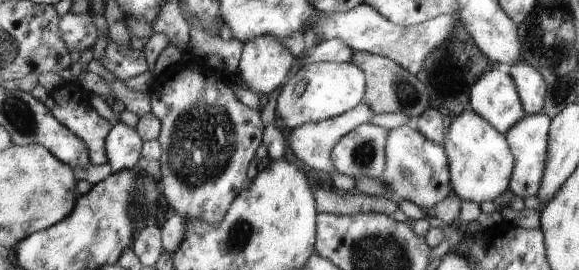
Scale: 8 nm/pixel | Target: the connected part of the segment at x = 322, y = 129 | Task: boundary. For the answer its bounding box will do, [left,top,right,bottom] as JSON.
[286,102,374,192]

